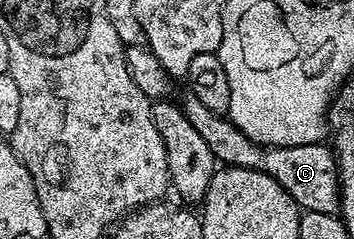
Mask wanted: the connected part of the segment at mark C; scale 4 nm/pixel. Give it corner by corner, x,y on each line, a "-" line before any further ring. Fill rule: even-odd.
187,92
185,98
180,101
184,115
188,116
188,121
204,138
204,143
208,144
217,162
225,166
240,166
245,169
258,170
261,173
268,174
270,178
276,178
277,182
293,197
293,201
298,207
307,213
317,211
321,214
336,215
336,183
334,183
334,169
332,169
332,159
328,151
308,147
308,149
299,149
297,146
278,147
256,144
248,139
246,135
235,127
225,116
208,110
204,103
196,99
194,93

